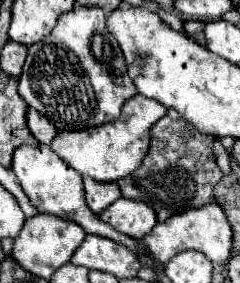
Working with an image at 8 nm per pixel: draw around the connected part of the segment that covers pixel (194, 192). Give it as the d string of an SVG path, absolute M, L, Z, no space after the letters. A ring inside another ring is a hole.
M172 109L153 126L150 136L150 149L142 165L118 181L122 197L144 201L156 211L158 221L166 221L176 213L210 203L212 189L222 179L222 171L216 165L216 155L212 149L216 137L198 133L194 125L188 125L188 121Z

